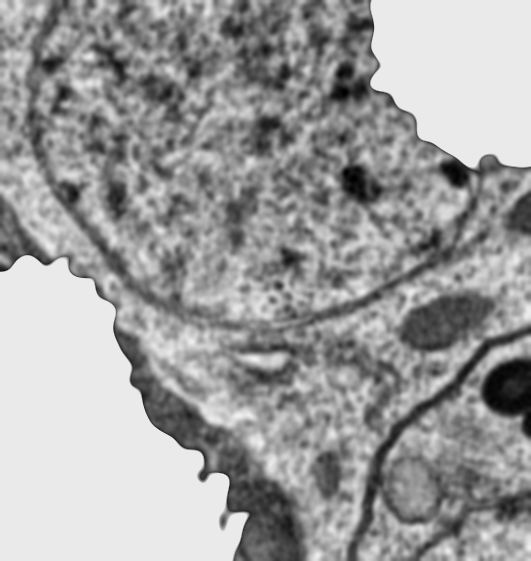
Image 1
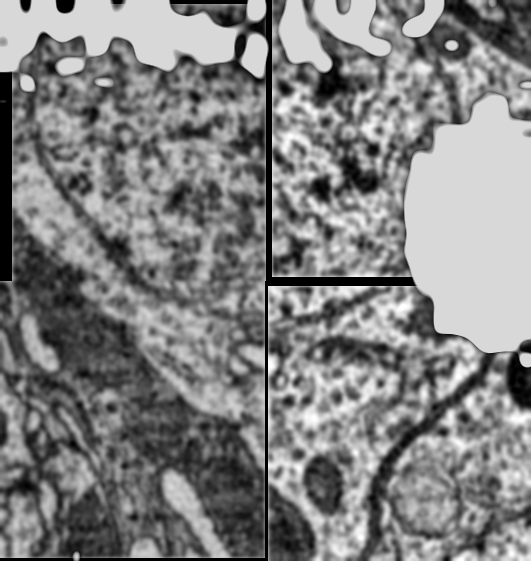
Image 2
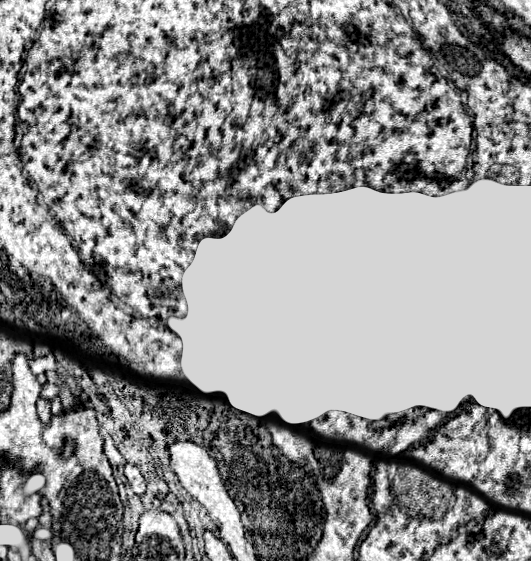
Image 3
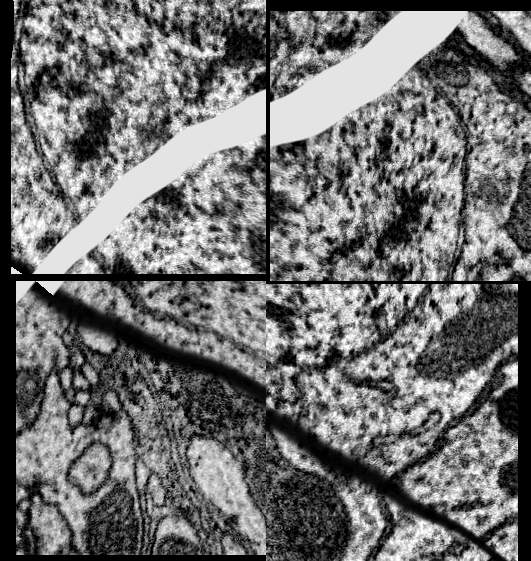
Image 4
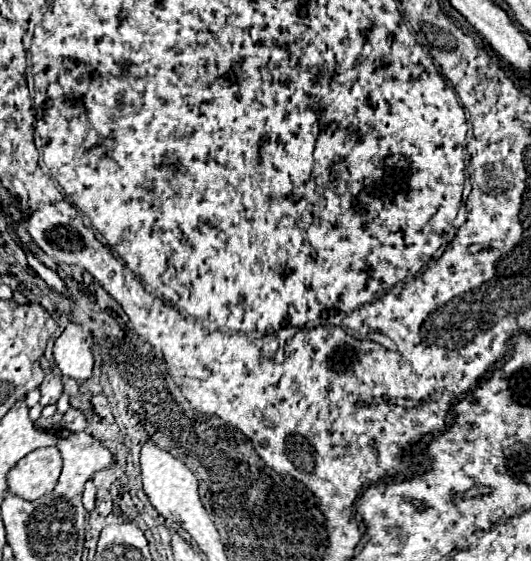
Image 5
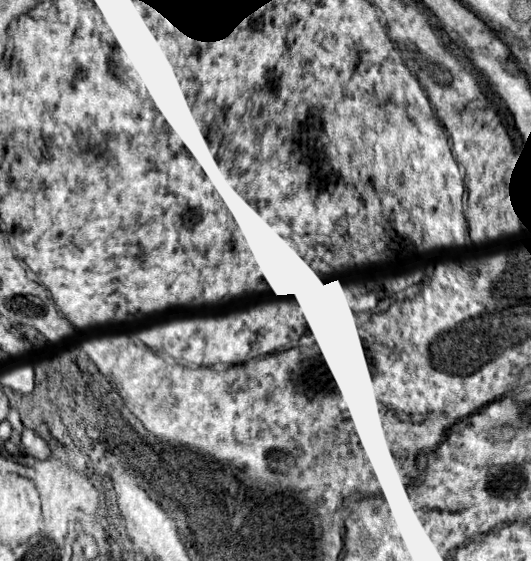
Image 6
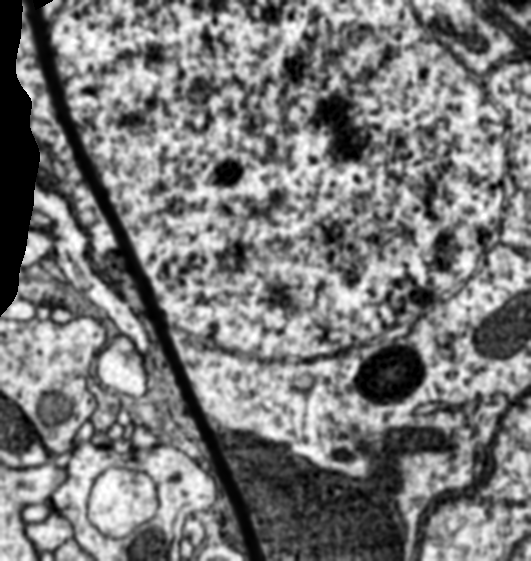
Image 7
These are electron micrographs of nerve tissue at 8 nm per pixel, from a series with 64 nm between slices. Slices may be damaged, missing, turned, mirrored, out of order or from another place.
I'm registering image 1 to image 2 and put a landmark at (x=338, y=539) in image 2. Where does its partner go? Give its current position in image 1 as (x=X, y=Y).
(x=336, y=523)

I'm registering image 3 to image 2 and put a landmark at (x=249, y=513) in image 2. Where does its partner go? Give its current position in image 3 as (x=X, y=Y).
(x=266, y=500)

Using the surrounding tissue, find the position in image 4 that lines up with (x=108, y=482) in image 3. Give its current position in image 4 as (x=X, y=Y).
(x=132, y=496)

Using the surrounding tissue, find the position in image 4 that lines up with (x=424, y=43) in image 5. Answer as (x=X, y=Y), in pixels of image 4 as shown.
(x=430, y=76)

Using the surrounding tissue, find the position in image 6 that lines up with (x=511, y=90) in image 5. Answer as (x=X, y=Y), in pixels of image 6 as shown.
(x=506, y=143)

